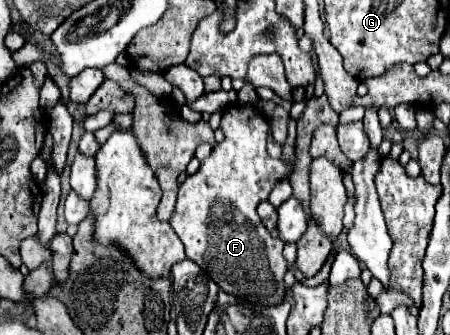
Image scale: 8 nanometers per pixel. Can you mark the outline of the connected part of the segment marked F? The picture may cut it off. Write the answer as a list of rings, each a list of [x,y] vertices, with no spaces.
[[[228,108],[222,116],[220,128],[224,130],[224,142],[214,146],[210,158],[200,166],[200,170],[194,176],[188,176],[184,184],[180,184],[176,212],[174,220],[170,220],[170,226],[182,240],[186,258],[194,260],[224,292],[252,304],[278,306],[282,304],[286,292],[284,274],[288,262],[282,256],[282,240],[266,230],[260,216],[256,214],[256,206],[260,204],[260,200],[266,200],[270,196],[276,182],[288,178],[294,172],[294,162],[270,158],[270,154],[266,152],[268,122],[256,108]]]

